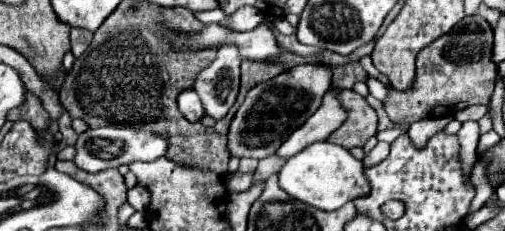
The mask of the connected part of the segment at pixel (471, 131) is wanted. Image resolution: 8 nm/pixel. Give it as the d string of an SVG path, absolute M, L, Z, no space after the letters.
M466 121L458 131L460 155L462 155L462 163L466 169L472 169L472 165L476 163L478 137L480 137L480 129L478 129L478 123L474 123L474 121Z

